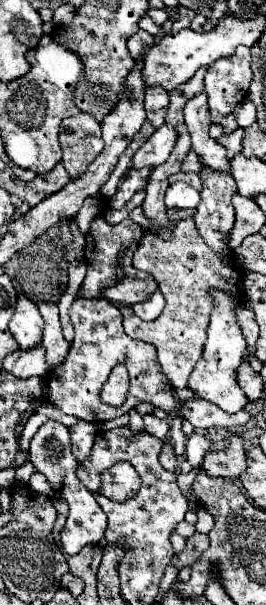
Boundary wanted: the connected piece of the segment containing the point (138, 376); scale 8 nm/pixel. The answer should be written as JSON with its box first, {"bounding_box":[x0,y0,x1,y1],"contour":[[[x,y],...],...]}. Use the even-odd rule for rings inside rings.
{"bounding_box":[48,297,250,429],"contour":[[[76,297],[76,301],[70,307],[70,319],[72,319],[74,331],[76,331],[76,337],[70,345],[70,353],[68,353],[66,361],[60,367],[52,369],[48,375],[48,387],[50,387],[48,399],[56,407],[60,407],[64,413],[74,415],[82,421],[90,421],[90,423],[94,421],[94,417],[98,421],[108,421],[108,419],[116,419],[116,417],[128,413],[138,403],[148,401],[154,407],[158,407],[170,415],[180,415],[182,419],[188,419],[196,429],[208,429],[208,427],[232,429],[232,427],[244,425],[250,419],[250,415],[246,411],[238,411],[234,415],[228,415],[220,407],[206,403],[204,399],[198,399],[198,401],[188,399],[188,401],[178,403],[174,393],[170,391],[170,381],[166,381],[166,375],[162,373],[162,367],[158,363],[156,347],[150,343],[130,339],[124,333],[122,313],[118,311],[116,305],[112,305],[112,301],[102,299],[102,297],[94,297],[94,299]],[[118,363],[124,363],[128,367],[130,391],[128,391],[124,405],[110,407],[110,405],[104,405],[100,401],[100,389],[108,381],[110,371]]]}

